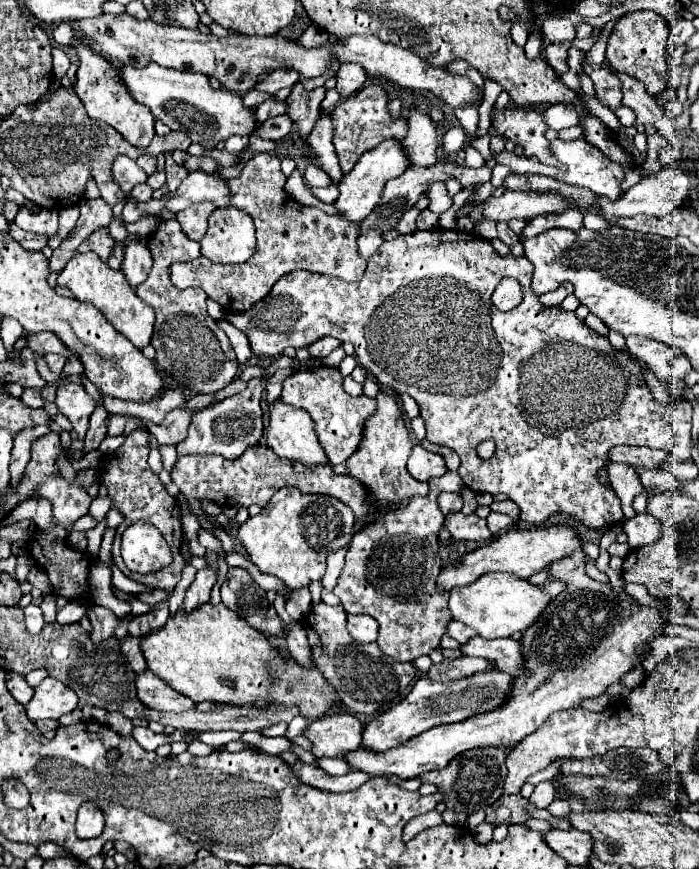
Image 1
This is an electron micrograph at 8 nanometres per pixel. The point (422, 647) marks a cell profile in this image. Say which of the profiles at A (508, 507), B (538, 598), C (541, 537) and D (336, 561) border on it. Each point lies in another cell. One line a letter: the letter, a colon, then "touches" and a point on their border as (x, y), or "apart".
A: apart
B: touches (448, 606)
C: touches (439, 586)
D: touches (342, 567)

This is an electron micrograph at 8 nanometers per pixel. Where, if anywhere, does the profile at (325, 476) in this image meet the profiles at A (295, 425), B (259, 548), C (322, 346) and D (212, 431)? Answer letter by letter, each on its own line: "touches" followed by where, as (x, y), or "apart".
A: touches (292, 459)
B: touches (313, 493)
C: apart
D: touches (219, 454)

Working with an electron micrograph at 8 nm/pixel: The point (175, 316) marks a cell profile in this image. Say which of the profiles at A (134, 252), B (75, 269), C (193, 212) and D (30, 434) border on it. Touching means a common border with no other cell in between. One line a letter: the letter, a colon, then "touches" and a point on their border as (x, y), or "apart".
A: touches (146, 278)
B: touches (151, 309)
C: touches (179, 222)
D: apart

